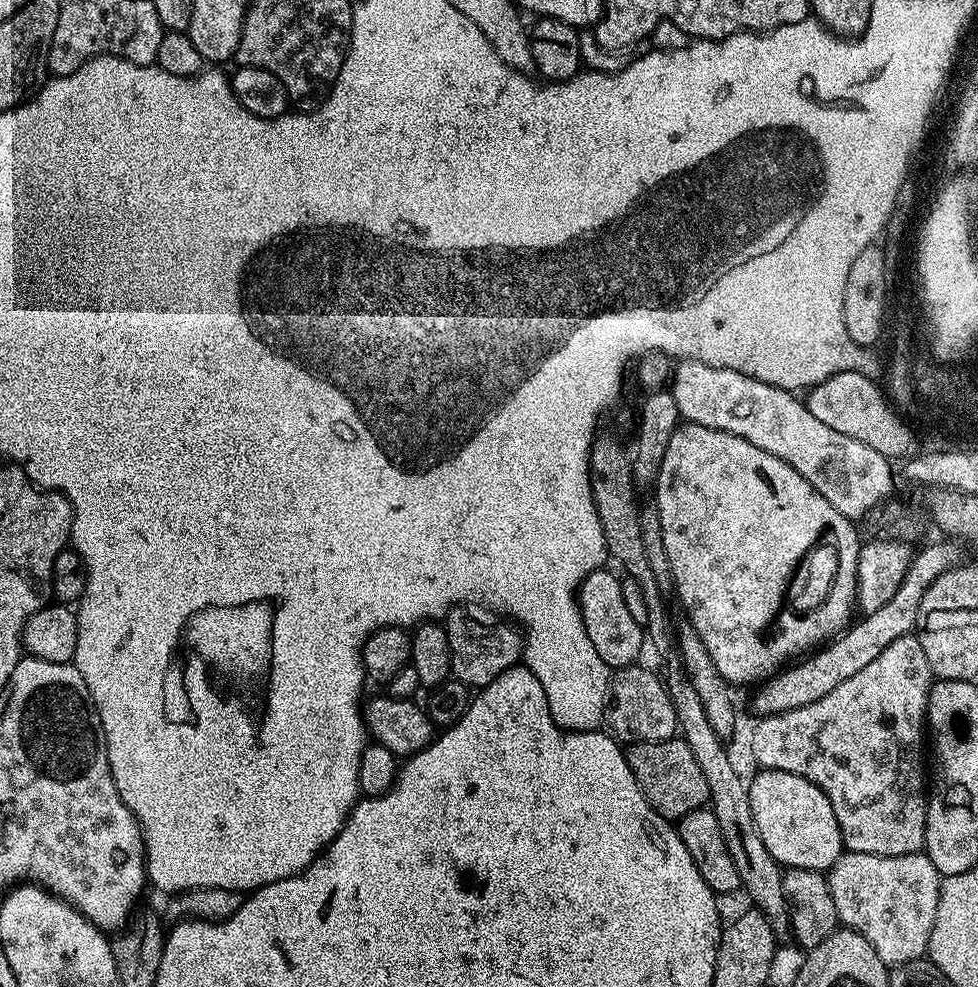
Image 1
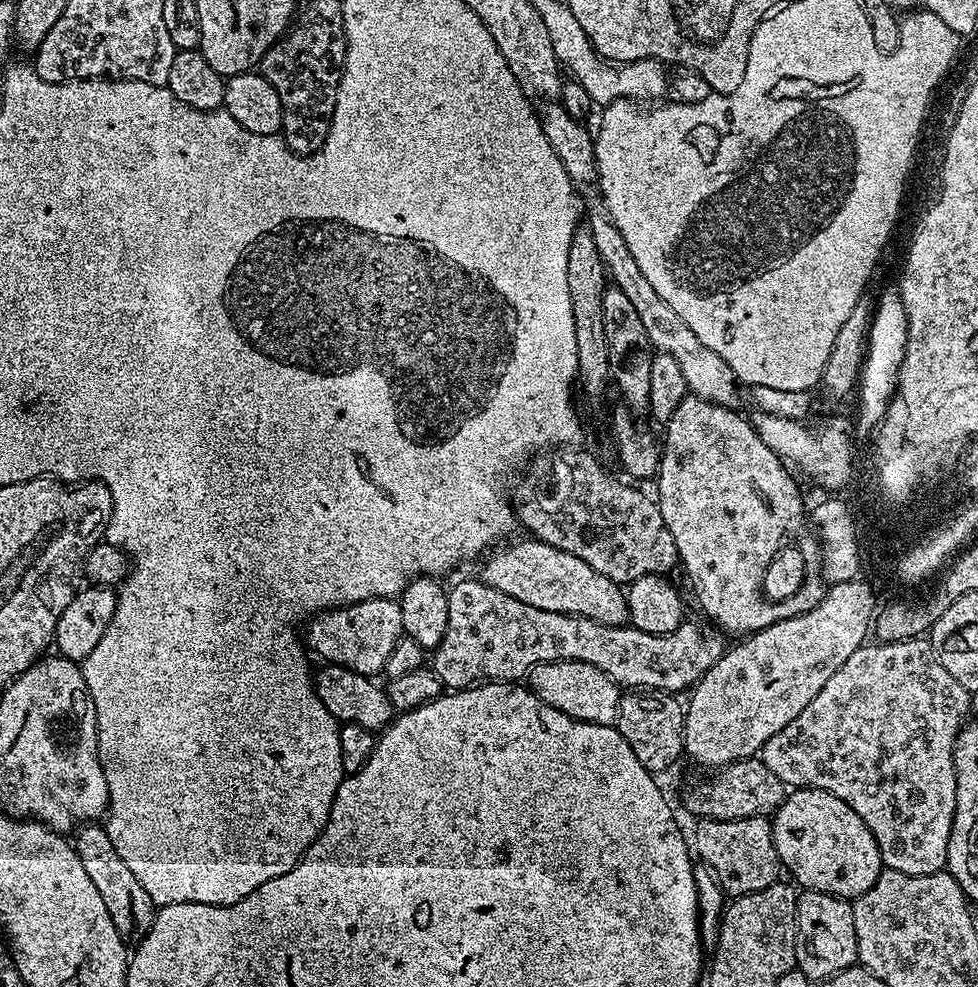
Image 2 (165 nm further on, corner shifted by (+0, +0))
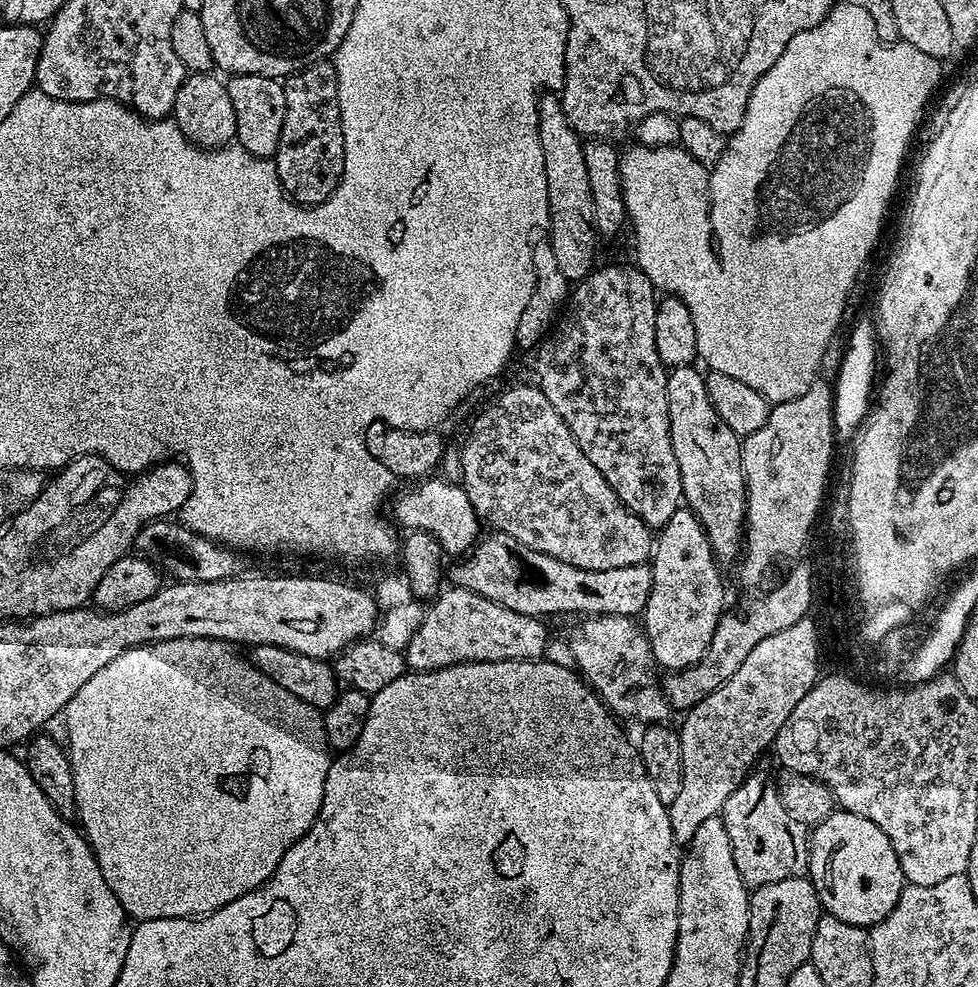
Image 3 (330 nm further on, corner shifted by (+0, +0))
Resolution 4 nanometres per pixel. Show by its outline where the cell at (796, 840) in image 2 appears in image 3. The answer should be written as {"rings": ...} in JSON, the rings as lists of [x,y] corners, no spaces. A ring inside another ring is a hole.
{"rings":[[[834,810],[820,824],[811,829],[808,838],[808,870],[807,879],[811,880],[814,890],[820,899],[821,909],[834,918],[842,918],[842,922],[850,922],[854,926],[868,930],[873,924],[882,922],[890,910],[898,902],[905,886],[902,866],[898,862],[898,854],[894,854],[894,846],[890,846],[890,838],[870,822],[870,818],[862,818],[853,812]]]}

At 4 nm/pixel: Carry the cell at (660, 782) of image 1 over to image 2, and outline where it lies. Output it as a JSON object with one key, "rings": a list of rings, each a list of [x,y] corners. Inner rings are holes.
{"rings":[[[759,758],[736,760],[715,773],[713,780],[704,780],[688,792],[688,808],[693,817],[705,820],[741,820],[751,816],[771,817],[782,806],[786,786]]]}

